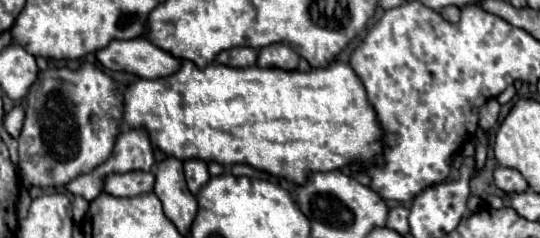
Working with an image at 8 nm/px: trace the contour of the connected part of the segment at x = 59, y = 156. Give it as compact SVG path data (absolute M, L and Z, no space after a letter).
M84 63L78 71L70 69L48 69L42 71L38 81L32 85L26 103L26 119L18 137L18 169L20 179L26 187L60 187L76 179L78 175L92 173L102 165L112 149L122 117L122 95L114 81L96 69L92 63Z

